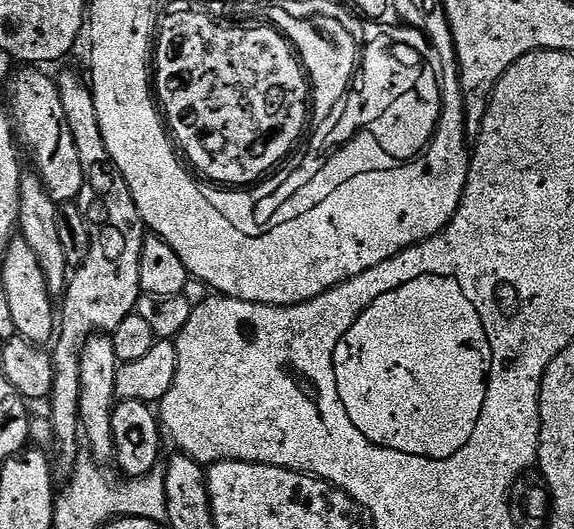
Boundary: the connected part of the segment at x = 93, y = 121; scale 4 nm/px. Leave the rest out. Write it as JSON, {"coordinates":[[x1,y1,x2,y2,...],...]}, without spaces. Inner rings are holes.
{"coordinates":[[62,73,57,74,56,80,58,82,58,90,60,91,60,103,64,107,64,119,68,119,68,127,72,127,72,139,76,139,76,152,80,154,80,167,84,171,84,187,80,191,78,200,76,202,78,210,84,215,84,219,88,223,88,231,90,232,90,254,88,259,84,259,84,263,77,266,76,272,69,278,64,298,60,303,60,324,56,329,56,340,52,345,52,360,54,363,54,382,52,383,52,391,48,398,48,416,50,418,50,426,54,429,54,441,58,445,58,461,56,457,56,471,61,482,67,482,70,479,71,472,74,470,74,464,78,461,80,450,78,450,78,437,80,441,80,430,82,427,82,420,78,412,80,411,80,399,82,398,80,389,80,359,84,347,90,341,90,338,95,335,110,335,116,327,120,327,120,323,124,323,124,319,128,319,128,315,135,312,138,307,138,299,142,296,142,288,140,287,140,255,142,254,142,244,148,235,148,230,142,224,142,216,136,207,136,203,132,199,132,191,128,191,128,183,124,183,124,175,120,175,120,171,116,167,116,163,112,163,112,155,108,155,108,147,104,147,104,135,100,131,100,119,96,119,96,103,94,102,94,90,90,88,87,78,82,77,78,73]]}

